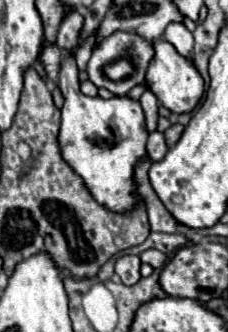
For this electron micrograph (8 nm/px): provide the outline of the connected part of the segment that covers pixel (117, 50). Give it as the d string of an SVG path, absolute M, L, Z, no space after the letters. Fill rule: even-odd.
M113 32L105 40L101 40L93 50L91 60L87 64L87 74L97 88L107 88L115 96L125 96L135 84L145 82L145 72L151 58L153 58L153 40L145 40L143 36L131 32ZM121 56L131 58L131 62L135 64L135 72L129 78L117 82L109 80L103 68Z

